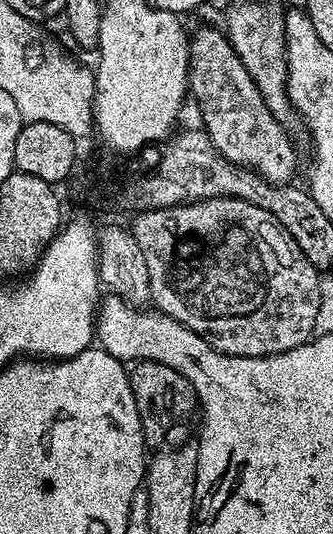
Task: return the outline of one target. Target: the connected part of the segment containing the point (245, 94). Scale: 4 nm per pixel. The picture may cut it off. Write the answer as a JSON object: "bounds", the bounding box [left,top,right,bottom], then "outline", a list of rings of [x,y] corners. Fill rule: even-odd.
{"bounds":[189,26,295,184],"outline":[[[203,26],[196,34],[189,38],[191,48],[191,73],[189,75],[189,94],[199,105],[199,114],[203,117],[202,129],[213,140],[213,144],[225,160],[229,160],[235,166],[244,166],[255,174],[260,174],[266,182],[287,184],[292,181],[295,174],[295,148],[291,144],[291,138],[287,135],[284,123],[276,118],[265,104],[257,84],[241,64],[237,52],[233,48],[230,38],[222,29],[214,30],[211,26]]]}

